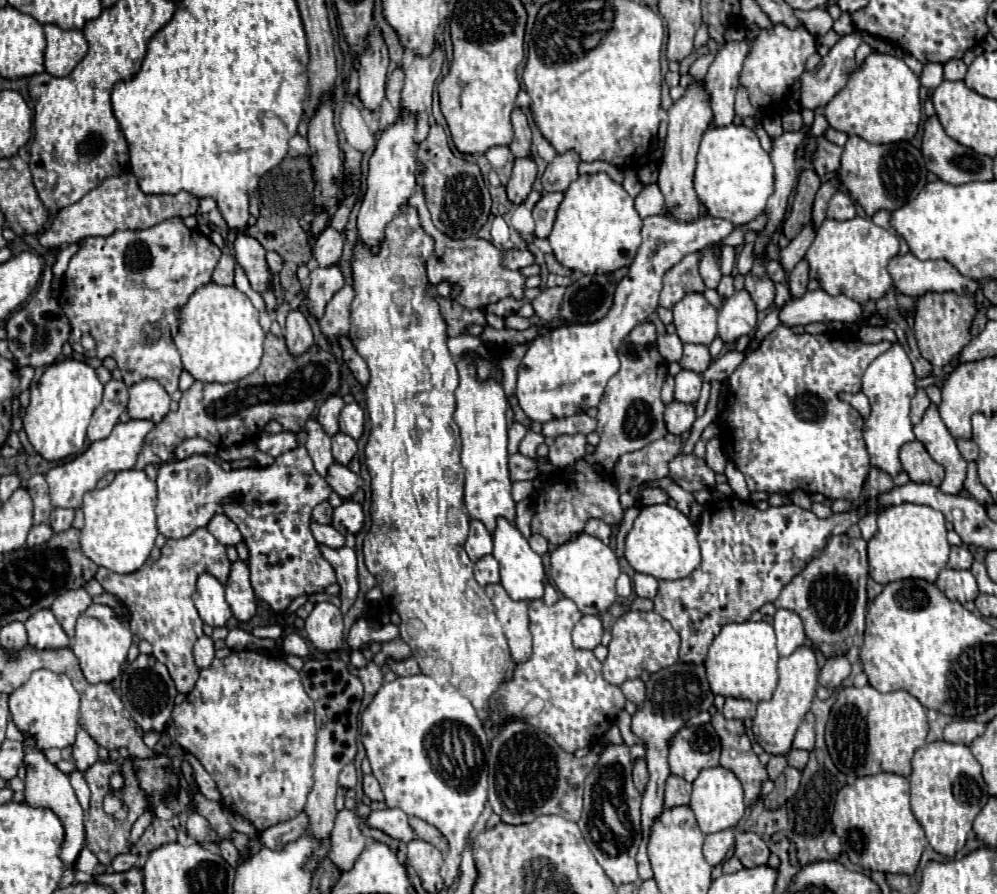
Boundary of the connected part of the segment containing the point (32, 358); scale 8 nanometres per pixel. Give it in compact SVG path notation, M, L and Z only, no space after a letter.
M44 277L44 283L36 291L36 295L24 305L20 311L12 313L6 321L6 341L12 353L12 361L16 367L48 367L52 363L58 363L62 359L62 347L68 341L72 331L72 325L68 323L68 317L64 315L58 301L50 295L50 277Z

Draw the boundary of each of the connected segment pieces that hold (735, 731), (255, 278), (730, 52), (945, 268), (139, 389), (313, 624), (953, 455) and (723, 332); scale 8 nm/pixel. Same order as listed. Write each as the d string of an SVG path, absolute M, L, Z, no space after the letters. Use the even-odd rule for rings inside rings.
M714 713L710 723L722 743L720 765L724 769L730 769L740 779L744 789L744 801L748 807L752 807L760 799L762 783L768 779L766 767L754 755L742 721L724 719L722 713Z
M240 234L240 238L234 242L234 257L246 271L252 289L258 293L266 291L272 285L272 273L268 271L264 253L264 247L247 234Z
M750 41L746 43L726 43L704 77L704 89L710 95L712 107L712 127L728 127L734 121L734 97L738 89L738 75L742 69L744 55L750 51Z
M912 253L898 255L888 263L894 287L912 299L922 297L928 291L956 291L956 295L976 295L978 281L962 275L948 261L920 261Z
M144 379L132 385L128 393L130 419L152 419L152 423L160 423L170 411L170 395L154 379Z
M316 603L306 619L306 633L318 651L336 651L344 641L344 623L340 609L330 603Z
M930 405L924 419L914 425L916 439L926 447L930 457L940 463L946 471L946 477L940 485L940 491L948 495L958 495L964 491L964 475L966 475L966 461L956 449L954 437L948 433L946 425L942 423L938 409Z
M736 291L718 311L718 337L724 343L736 343L756 327L756 307L748 291Z

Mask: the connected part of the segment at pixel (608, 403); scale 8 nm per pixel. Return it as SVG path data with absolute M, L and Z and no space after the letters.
M640 323L624 341L618 351L622 367L608 381L604 397L598 405L598 435L600 443L594 455L586 455L584 459L592 463L598 471L610 473L620 455L628 451L638 451L644 445L662 439L668 431L664 425L664 403L660 399L662 383L668 375L668 361L658 353L656 347L656 327L652 323Z

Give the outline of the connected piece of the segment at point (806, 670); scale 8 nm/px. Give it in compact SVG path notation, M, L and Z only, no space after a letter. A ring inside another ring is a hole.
M808 647L796 649L792 655L778 661L778 687L770 701L758 703L758 713L752 723L752 733L758 745L770 755L786 755L792 749L794 733L808 713L818 685L818 665L816 655Z

